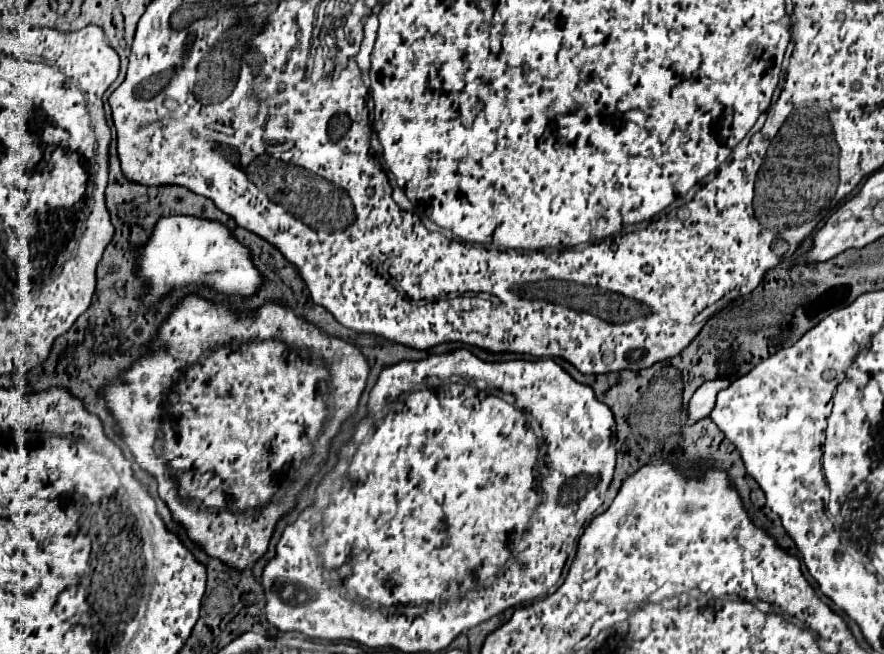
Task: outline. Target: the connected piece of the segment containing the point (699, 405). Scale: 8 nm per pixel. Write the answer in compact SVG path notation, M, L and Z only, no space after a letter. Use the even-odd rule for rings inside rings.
M714 379L714 381L706 381L704 385L700 385L688 403L686 425L694 425L696 421L708 417L716 403L718 391L726 389L728 385L730 385L730 381L726 381L726 379Z

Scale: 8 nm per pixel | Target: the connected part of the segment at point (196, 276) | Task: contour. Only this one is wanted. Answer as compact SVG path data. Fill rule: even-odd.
M186 215L158 219L148 243L138 253L136 273L150 285L150 293L144 297L144 305L148 307L154 307L166 293L170 293L170 289L188 283L206 283L228 297L252 295L262 283L248 247L238 243L228 227L218 221Z

